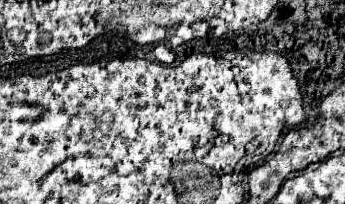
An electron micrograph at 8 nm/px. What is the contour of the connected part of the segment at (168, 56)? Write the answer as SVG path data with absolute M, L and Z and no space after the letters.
M158 44L158 46L154 48L154 56L156 56L156 60L162 62L162 64L170 65L174 62L174 52L172 52L168 46L164 46L164 44Z

